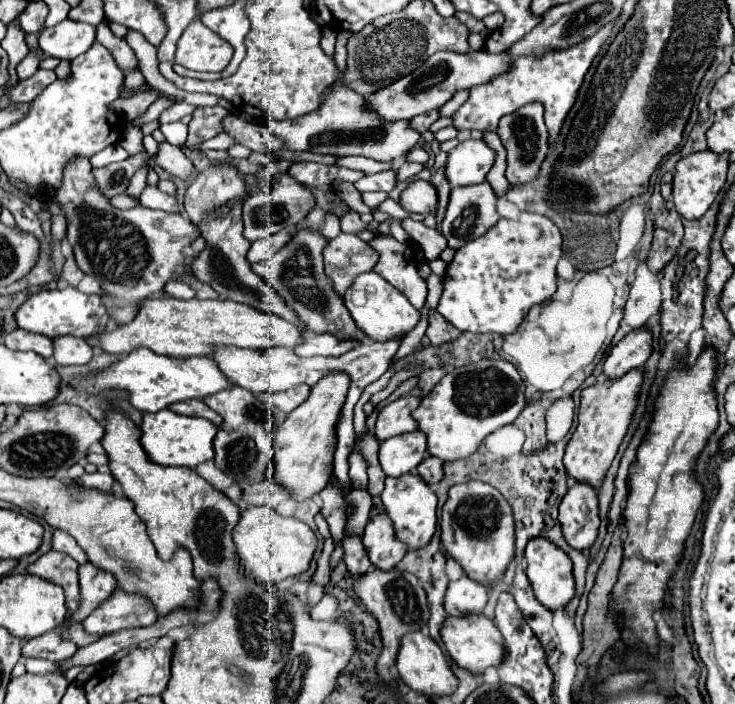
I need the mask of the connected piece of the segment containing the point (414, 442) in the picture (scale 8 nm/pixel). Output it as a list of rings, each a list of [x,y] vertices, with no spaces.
[[[420,430],[392,436],[380,442],[380,466],[386,476],[414,472],[426,456],[426,436]]]

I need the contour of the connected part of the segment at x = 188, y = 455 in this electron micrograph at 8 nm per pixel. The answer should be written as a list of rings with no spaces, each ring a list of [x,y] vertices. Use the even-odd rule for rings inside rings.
[[[172,410],[146,414],[142,422],[142,448],[146,450],[148,458],[162,466],[198,466],[202,462],[214,460],[214,446],[212,440],[218,428],[204,418],[190,418],[174,414]]]

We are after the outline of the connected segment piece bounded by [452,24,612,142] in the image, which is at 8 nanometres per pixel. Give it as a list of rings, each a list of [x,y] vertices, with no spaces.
[[[612,24],[604,26],[590,40],[584,40],[582,44],[572,46],[572,48],[568,48],[564,52],[550,52],[550,54],[544,54],[542,58],[522,56],[520,60],[516,60],[516,64],[512,64],[512,68],[504,76],[498,76],[496,80],[470,90],[468,100],[452,116],[454,126],[458,130],[480,130],[480,132],[496,130],[498,120],[504,114],[516,112],[516,108],[520,108],[520,106],[524,106],[528,102],[542,102],[544,108],[546,108],[544,116],[546,116],[546,126],[548,126],[548,132],[550,132],[550,142],[554,142],[566,114],[570,112],[570,108],[572,108],[572,104],[576,100],[576,92],[578,92],[588,68],[592,66],[592,60],[600,52],[602,42],[608,38],[610,30],[612,30]]]

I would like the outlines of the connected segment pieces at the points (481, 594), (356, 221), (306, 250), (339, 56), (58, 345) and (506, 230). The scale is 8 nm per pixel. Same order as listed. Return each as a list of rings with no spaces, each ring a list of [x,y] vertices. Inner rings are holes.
[[[462,576],[456,582],[450,582],[444,608],[448,616],[462,616],[462,614],[480,614],[488,602],[488,590],[468,576]]]
[[[348,210],[340,218],[340,224],[342,224],[342,232],[350,232],[350,234],[356,234],[360,230],[366,230],[366,224],[360,220],[360,214],[354,212],[354,210]]]
[[[298,230],[292,240],[278,252],[270,254],[264,262],[252,264],[252,270],[260,274],[266,284],[298,314],[300,322],[310,332],[330,332],[336,338],[348,338],[348,340],[360,340],[364,342],[366,336],[358,332],[356,324],[352,324],[350,316],[346,316],[346,308],[340,296],[332,292],[332,282],[324,276],[322,268],[322,250],[328,244],[320,232],[308,232]]]
[[[342,32],[338,34],[336,42],[336,56],[334,62],[338,66],[338,78],[334,82],[332,92],[322,100],[322,104],[304,116],[298,116],[296,120],[268,120],[270,132],[282,140],[282,148],[294,150],[294,152],[316,152],[316,154],[338,154],[338,156],[350,156],[350,154],[360,154],[368,156],[380,162],[390,162],[394,158],[404,158],[406,152],[418,144],[420,134],[410,128],[410,122],[394,122],[394,124],[384,124],[384,120],[376,120],[376,116],[368,116],[364,112],[364,98],[346,88],[344,84],[344,70],[346,70],[346,40],[352,36],[352,32]]]
[[[60,336],[54,340],[54,362],[60,366],[88,364],[92,360],[92,346],[84,338]]]
[[[522,212],[518,220],[500,218],[484,236],[458,248],[444,274],[444,290],[436,310],[460,332],[512,334],[536,304],[556,292],[556,262],[562,256],[562,236],[542,214]]]

